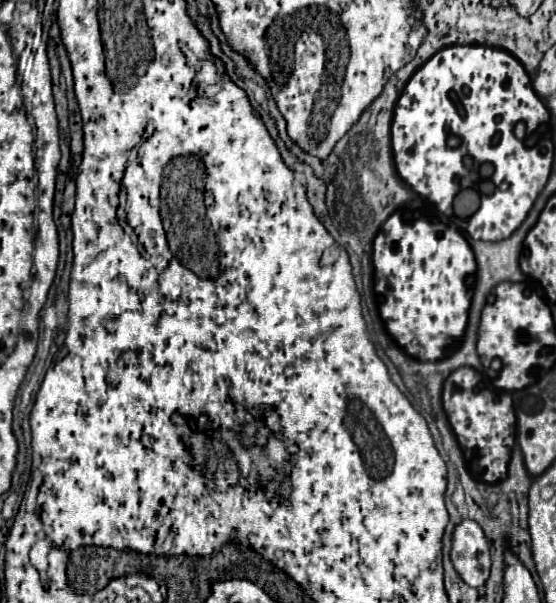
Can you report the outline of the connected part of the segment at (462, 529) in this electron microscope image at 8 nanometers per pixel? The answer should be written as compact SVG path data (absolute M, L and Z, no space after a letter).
M462 519L452 533L452 565L470 587L480 587L490 575L490 551L484 531L476 521Z

